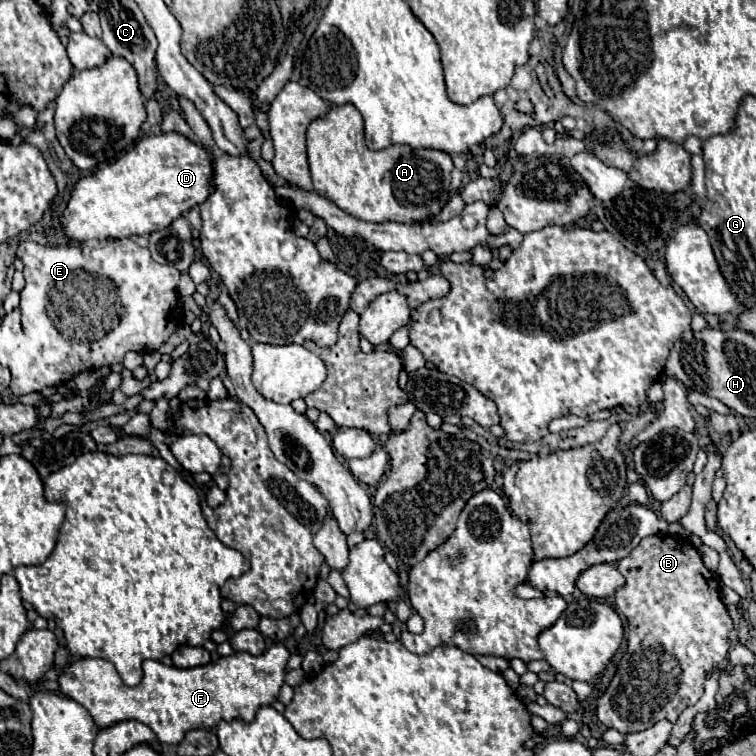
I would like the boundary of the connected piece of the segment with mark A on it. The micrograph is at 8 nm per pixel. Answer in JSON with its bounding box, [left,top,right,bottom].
[307,104,453,224]

